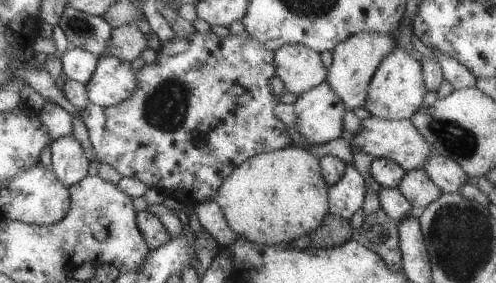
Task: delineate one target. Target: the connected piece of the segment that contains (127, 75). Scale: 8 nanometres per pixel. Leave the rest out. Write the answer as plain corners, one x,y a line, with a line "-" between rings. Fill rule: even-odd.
101,56
96,70
85,85
90,103
111,107
129,99
137,89
135,73
130,61

